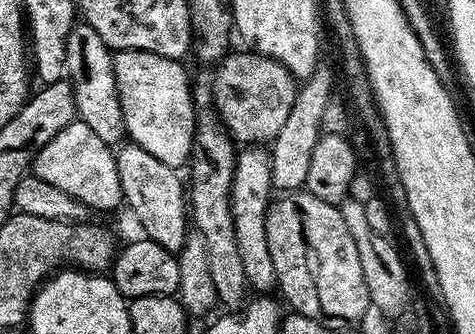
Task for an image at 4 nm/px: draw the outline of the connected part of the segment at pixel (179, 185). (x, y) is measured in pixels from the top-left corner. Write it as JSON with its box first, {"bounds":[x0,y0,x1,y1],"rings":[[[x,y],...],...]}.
{"bounds":[115,145,190,253],"rings":[[[124,145],[115,152],[118,165],[118,177],[122,181],[122,193],[126,207],[136,214],[140,227],[145,236],[154,240],[162,249],[173,253],[179,253],[186,245],[190,234],[190,203],[186,198],[186,183],[180,180],[181,172],[170,165],[162,165],[154,153],[146,153],[146,149],[135,145]]]}

